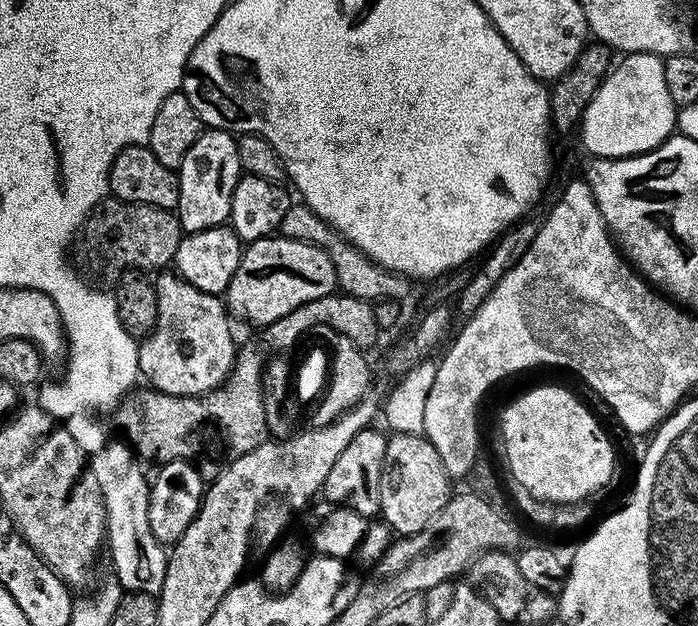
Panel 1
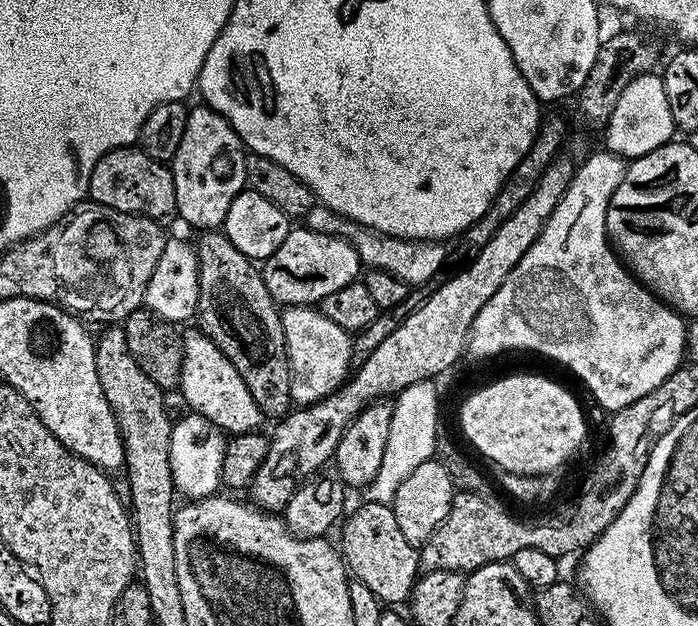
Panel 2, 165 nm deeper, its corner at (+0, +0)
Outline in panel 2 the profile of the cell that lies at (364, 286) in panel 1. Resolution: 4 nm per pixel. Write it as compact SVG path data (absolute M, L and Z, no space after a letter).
M319 202L313 203L306 217L306 227L311 232L321 232L327 236L342 238L358 254L361 265L368 270L382 270L386 274L394 274L394 278L402 278L410 286L424 284L438 274L445 267L444 259L448 252L439 240L403 240L397 236L391 236L385 232L379 232L373 228L367 228L365 224L354 222L334 210L330 206Z

